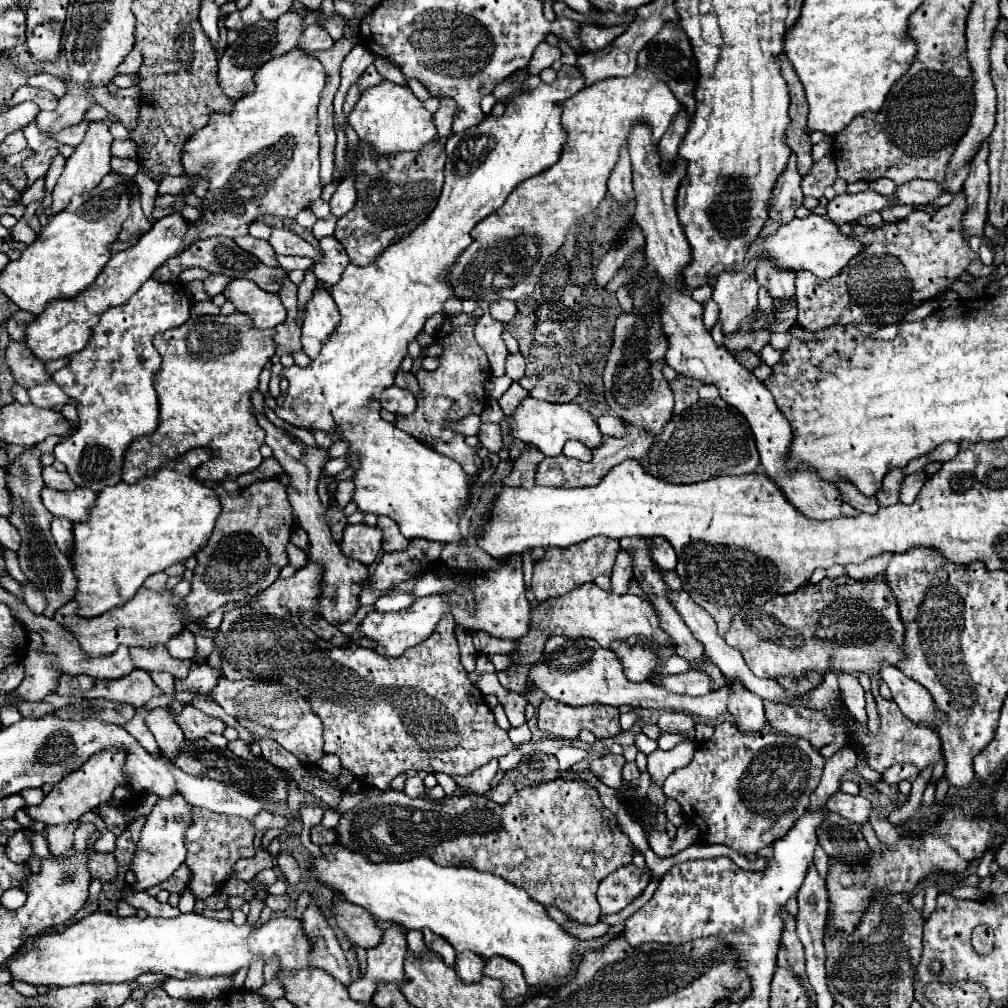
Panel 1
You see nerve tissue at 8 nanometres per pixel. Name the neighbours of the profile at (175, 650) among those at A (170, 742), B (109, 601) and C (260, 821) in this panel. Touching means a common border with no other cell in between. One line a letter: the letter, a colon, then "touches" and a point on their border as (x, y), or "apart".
A: apart
B: apart
C: apart

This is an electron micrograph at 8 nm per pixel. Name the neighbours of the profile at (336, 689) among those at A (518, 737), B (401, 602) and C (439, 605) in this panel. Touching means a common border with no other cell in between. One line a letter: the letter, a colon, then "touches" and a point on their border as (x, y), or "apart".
A: touches (509, 739)
B: apart
C: touches (416, 644)

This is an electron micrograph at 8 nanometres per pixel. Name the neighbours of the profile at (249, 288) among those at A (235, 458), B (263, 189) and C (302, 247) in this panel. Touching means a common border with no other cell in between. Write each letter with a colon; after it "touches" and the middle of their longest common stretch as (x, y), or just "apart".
A: touches (252, 321)
B: apart
C: apart

